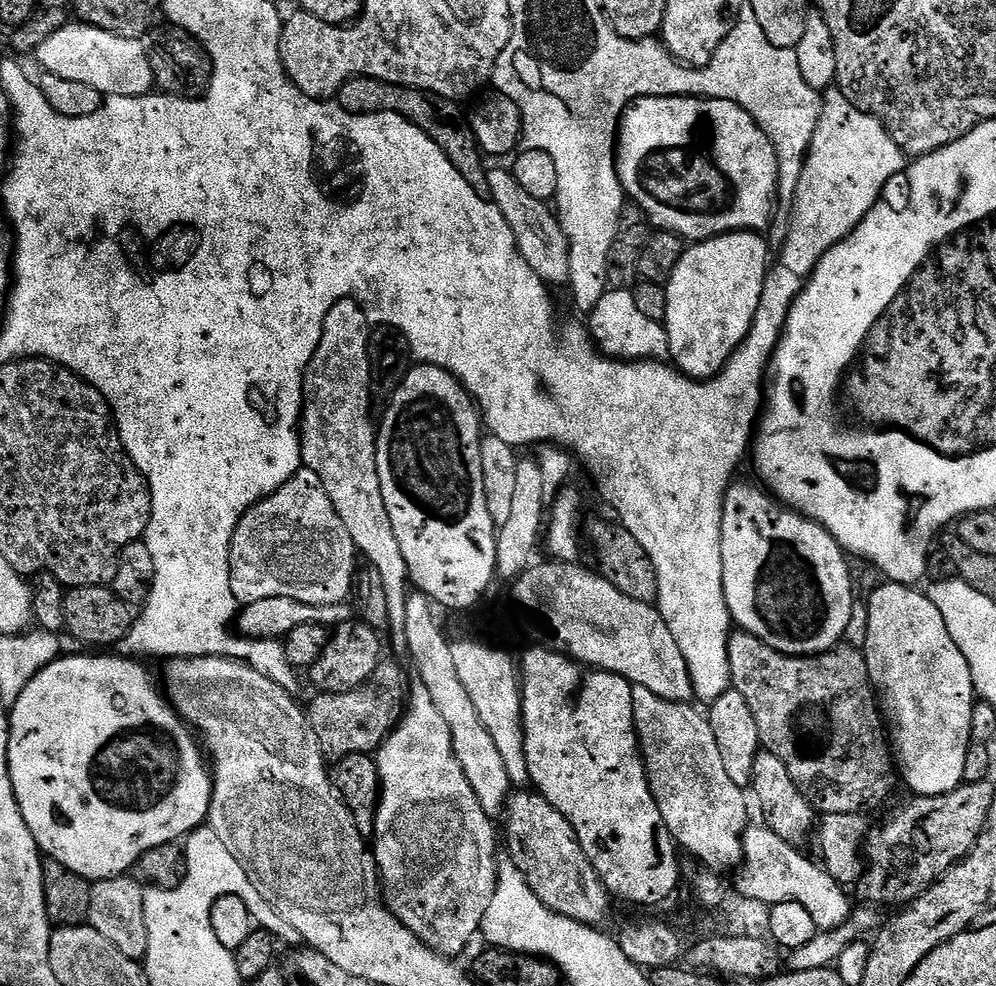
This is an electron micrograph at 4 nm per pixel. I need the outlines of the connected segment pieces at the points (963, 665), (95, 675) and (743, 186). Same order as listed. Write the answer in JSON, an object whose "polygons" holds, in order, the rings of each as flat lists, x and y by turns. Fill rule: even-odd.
{"polygons":[[[884,582,881,585,868,600,868,629,862,643,866,666,890,733,899,779,903,783,905,780,916,796,941,796,964,783,962,769,966,766,966,750,973,743,974,689,970,666,966,658,962,658,962,650,954,646,954,638,950,638,938,606,930,602,927,594,906,584]],[[92,654,96,656,67,656,61,655,53,664,48,664,35,678,26,686,26,690,22,690,22,694,16,699,16,703,10,708,10,723,8,726,8,769,10,770,10,782,14,786,14,794,18,806,22,810,22,818,26,818,26,826,30,826,30,834,34,834,36,845,40,847,41,853,47,859,62,862,62,866,66,866,70,870,74,870,74,874,78,874,89,882,97,880,109,880,115,876,122,876,131,873,136,867,136,863,142,858,142,854,146,854,150,850,154,850,154,846,162,846,163,844,174,844,183,841,195,828,201,827,208,819,208,807,212,801,212,774,209,765,206,763,205,757,202,755,201,745,198,743,197,737,194,735,193,729,189,728,179,716,176,715,175,708,162,695,161,689,152,681,152,676,143,668,141,661,136,658,129,658,119,654,113,656,104,656,108,654]],[[641,96,625,111,618,129,616,142,616,173,624,188,625,197,632,200,648,215,653,229,661,232,672,232,675,236,688,242,708,240,711,236,723,236,725,232,758,232,763,233,772,223,774,209,778,203,776,187,778,186,778,158,770,138,750,118,742,106,729,100,709,100,702,96]]]}

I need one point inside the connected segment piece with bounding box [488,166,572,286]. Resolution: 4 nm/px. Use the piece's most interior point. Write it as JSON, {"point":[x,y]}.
{"point":[540,238]}

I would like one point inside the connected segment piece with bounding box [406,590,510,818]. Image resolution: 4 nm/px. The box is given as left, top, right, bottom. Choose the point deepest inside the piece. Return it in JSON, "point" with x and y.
{"point":[485,769]}

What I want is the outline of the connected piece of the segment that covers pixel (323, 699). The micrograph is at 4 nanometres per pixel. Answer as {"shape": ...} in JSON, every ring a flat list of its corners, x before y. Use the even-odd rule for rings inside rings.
{"shape":[[388,658,381,659,380,665,354,690,342,694,322,692,313,695,312,705,307,705,308,721,322,746,322,754,335,762,350,754,375,753,392,729,400,722,406,707,406,683,404,672]]}

